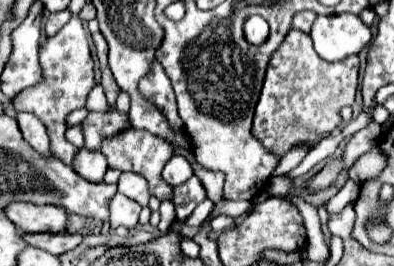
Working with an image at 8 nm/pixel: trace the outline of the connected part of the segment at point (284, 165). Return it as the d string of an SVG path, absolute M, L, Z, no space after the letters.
M295 147L295 151L291 151L291 153L287 153L281 161L279 161L279 165L275 167L275 171L273 171L273 177L275 175L281 175L281 173L287 173L287 171L291 171L291 169L295 169L301 161L303 161L303 157L307 155L307 151L305 149L301 149L301 147Z

